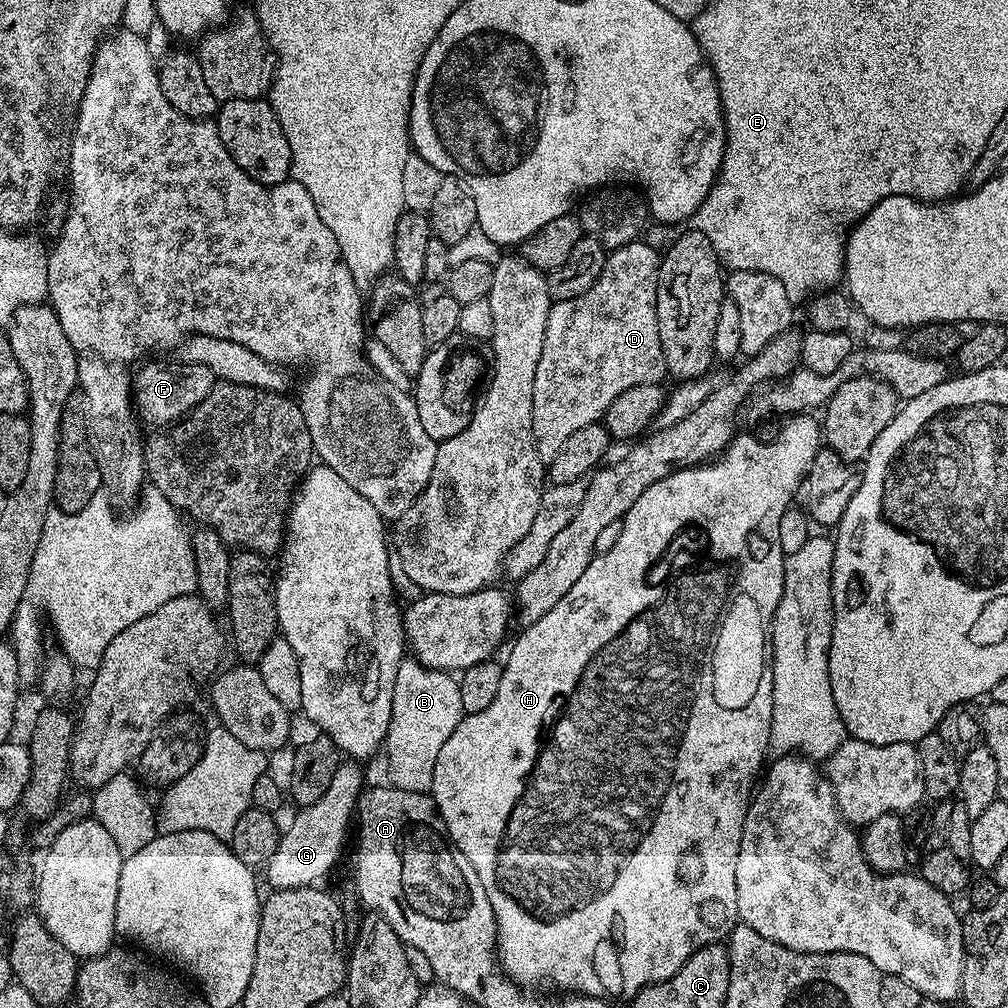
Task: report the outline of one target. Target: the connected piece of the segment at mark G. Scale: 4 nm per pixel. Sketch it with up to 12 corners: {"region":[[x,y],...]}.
{"region":[[341,762],[300,808],[266,865],[273,889],[315,885],[335,866],[365,787]]}

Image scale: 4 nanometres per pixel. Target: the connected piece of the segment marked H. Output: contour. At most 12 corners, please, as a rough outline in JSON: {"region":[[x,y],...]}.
{"region":[[822,424],[654,482],[430,793],[521,986],[736,929]]}

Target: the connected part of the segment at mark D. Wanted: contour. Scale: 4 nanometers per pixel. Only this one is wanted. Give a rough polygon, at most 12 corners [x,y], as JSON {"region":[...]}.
{"region":[[608,252],[553,303],[534,370],[551,464],[630,386],[666,376],[661,253]]}

